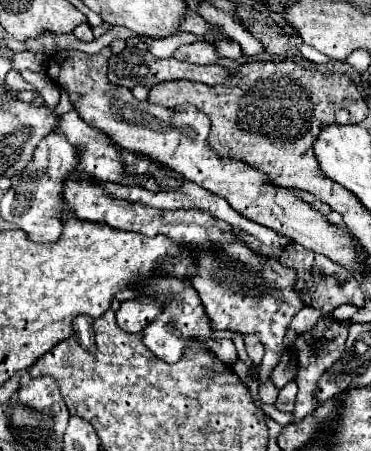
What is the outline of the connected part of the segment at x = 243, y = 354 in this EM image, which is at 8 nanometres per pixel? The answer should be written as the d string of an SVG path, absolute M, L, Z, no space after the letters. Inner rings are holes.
M236 333L233 342L235 344L236 350L237 350L237 357L238 359L241 359L247 366L253 366L253 362L249 358L246 349L245 344L243 341L243 335L240 333Z

